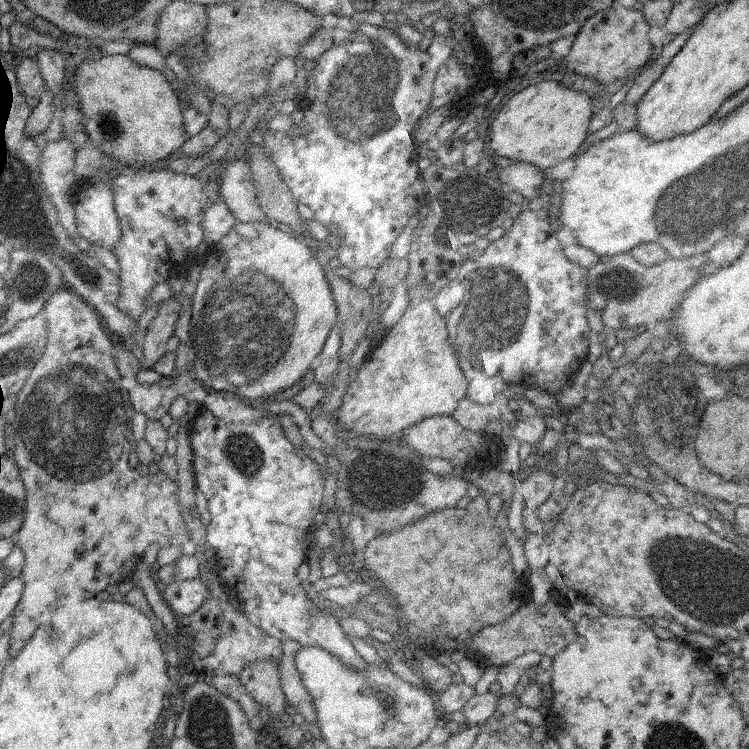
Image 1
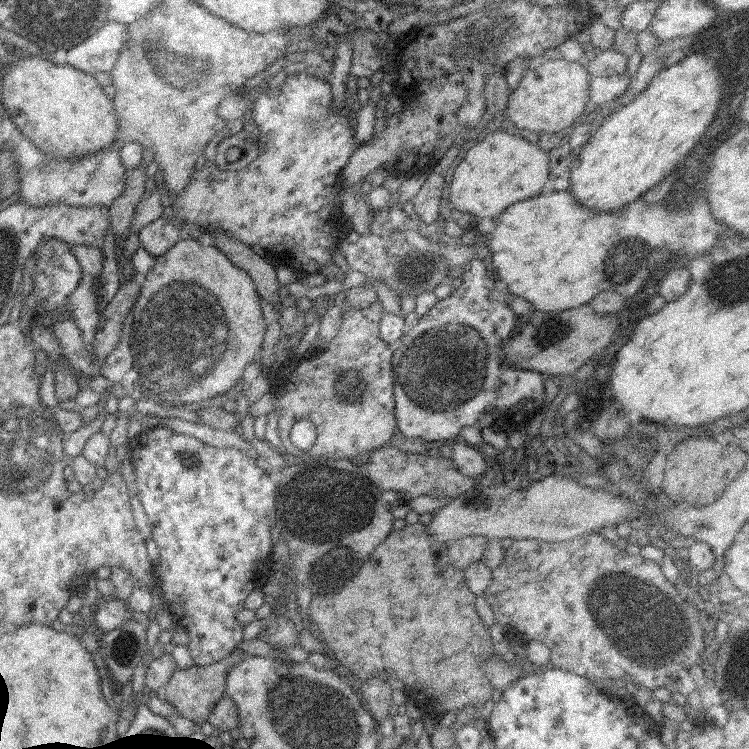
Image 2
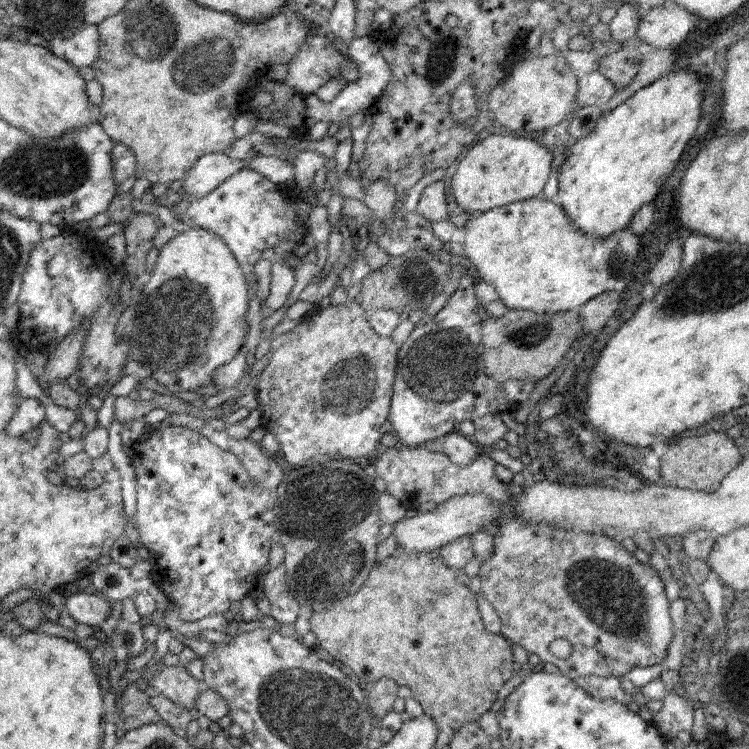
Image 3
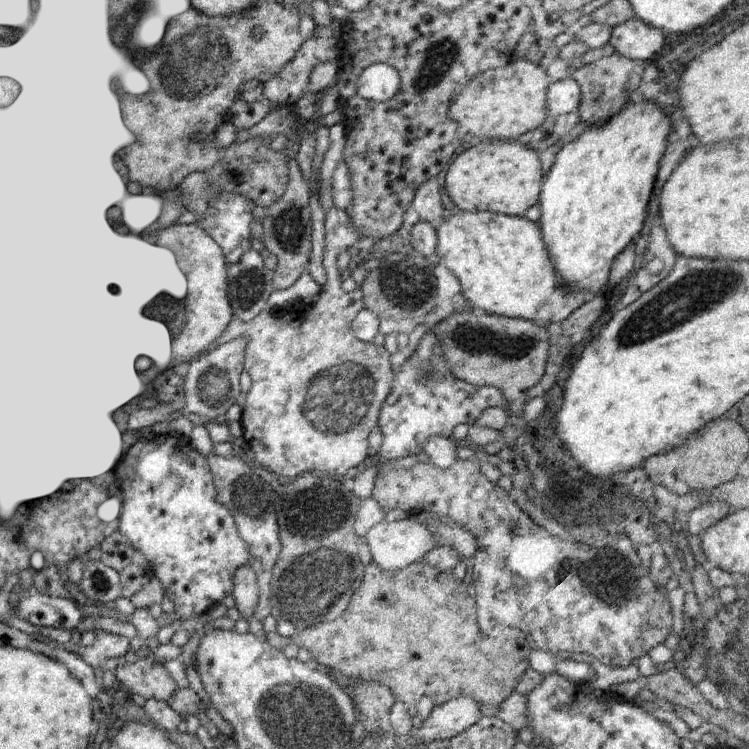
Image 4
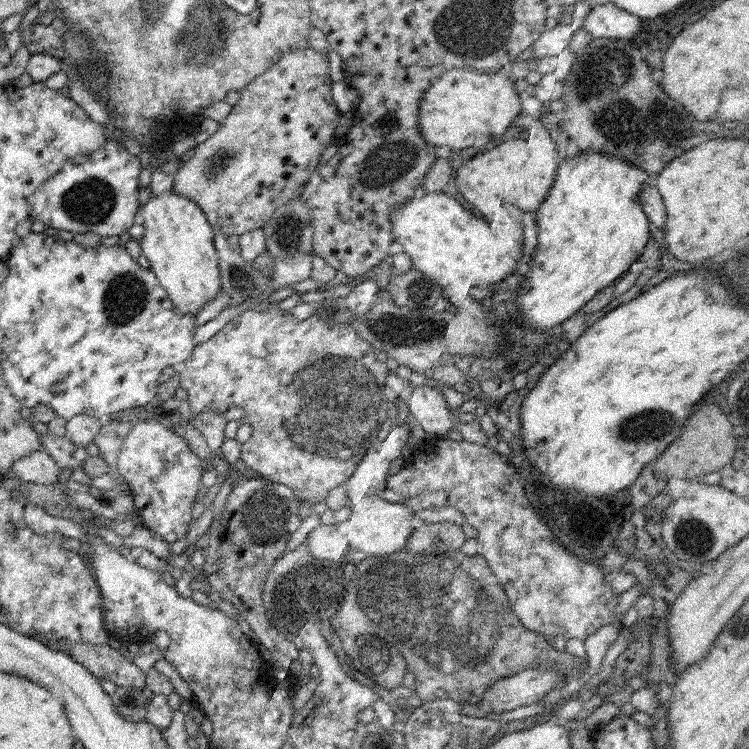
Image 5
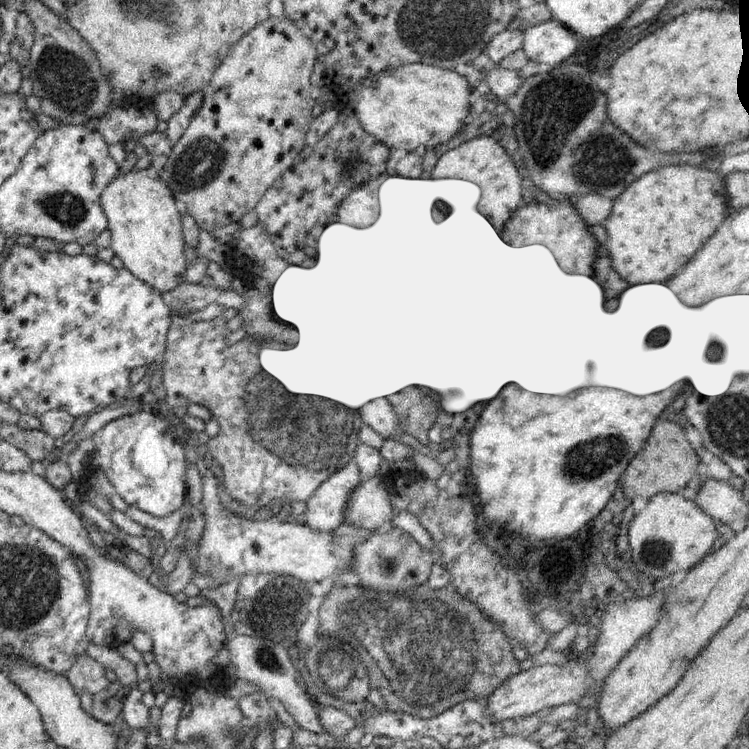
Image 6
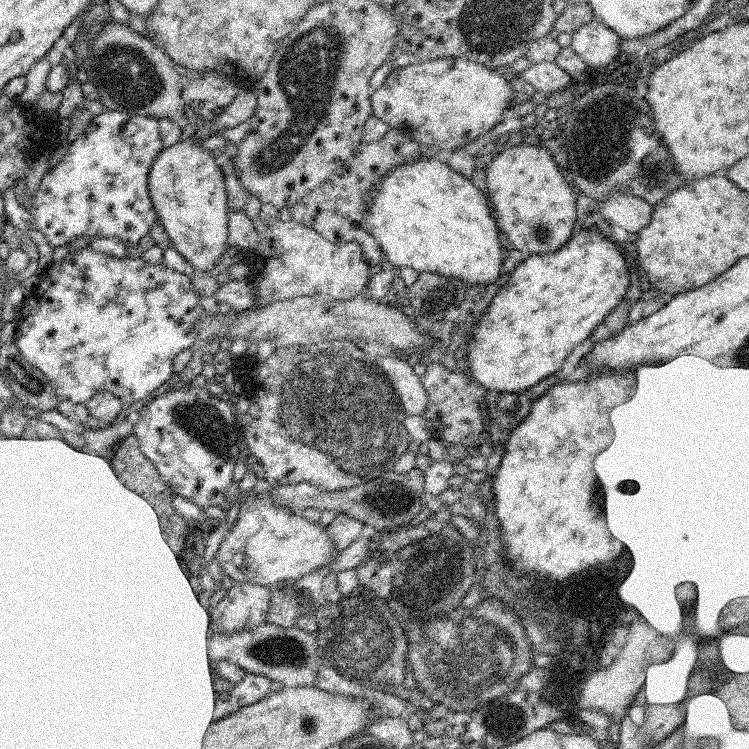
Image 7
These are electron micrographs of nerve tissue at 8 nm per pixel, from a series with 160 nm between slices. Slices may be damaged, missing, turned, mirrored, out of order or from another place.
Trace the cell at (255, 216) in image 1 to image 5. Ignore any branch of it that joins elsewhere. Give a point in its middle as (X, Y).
(132, 19)

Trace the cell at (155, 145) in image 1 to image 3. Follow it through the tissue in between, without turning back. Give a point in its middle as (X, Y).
(28, 87)

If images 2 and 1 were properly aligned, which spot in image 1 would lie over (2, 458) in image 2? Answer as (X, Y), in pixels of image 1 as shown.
(64, 427)

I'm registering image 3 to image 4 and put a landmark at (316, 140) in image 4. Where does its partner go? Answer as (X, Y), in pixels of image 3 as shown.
(325, 132)

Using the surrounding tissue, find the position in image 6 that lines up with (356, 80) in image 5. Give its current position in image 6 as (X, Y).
(327, 81)

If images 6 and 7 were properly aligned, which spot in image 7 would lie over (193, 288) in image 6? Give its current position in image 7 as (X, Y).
(241, 283)

